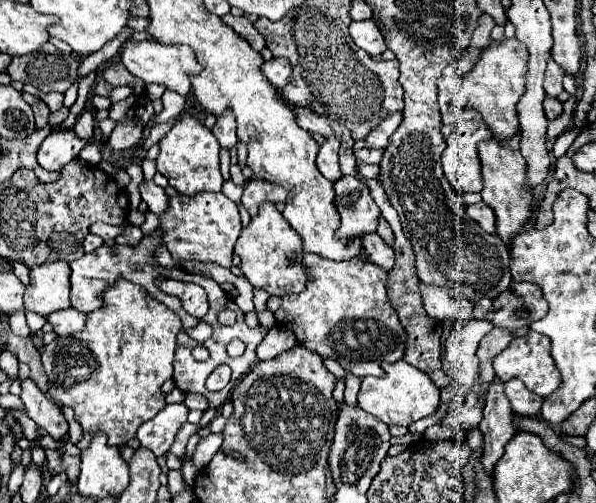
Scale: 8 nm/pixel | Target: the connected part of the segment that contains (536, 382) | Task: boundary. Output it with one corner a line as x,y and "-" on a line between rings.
529,330
521,338
513,338
509,342
509,346
501,354
495,356
493,368
495,368
495,374
503,382
507,382
511,378
519,378
519,380
523,380
523,384
527,386
529,392
535,392
537,396
543,396
543,398
547,398
561,384
561,374
549,352
549,338
543,334
537,334
533,330

